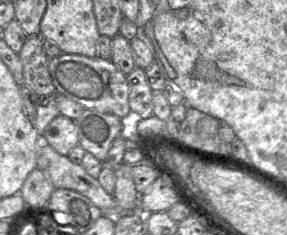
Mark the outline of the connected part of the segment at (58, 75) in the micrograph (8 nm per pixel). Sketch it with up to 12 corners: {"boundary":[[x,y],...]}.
{"boundary":[[62,53],[57,94],[129,116],[127,75],[110,59]]}

